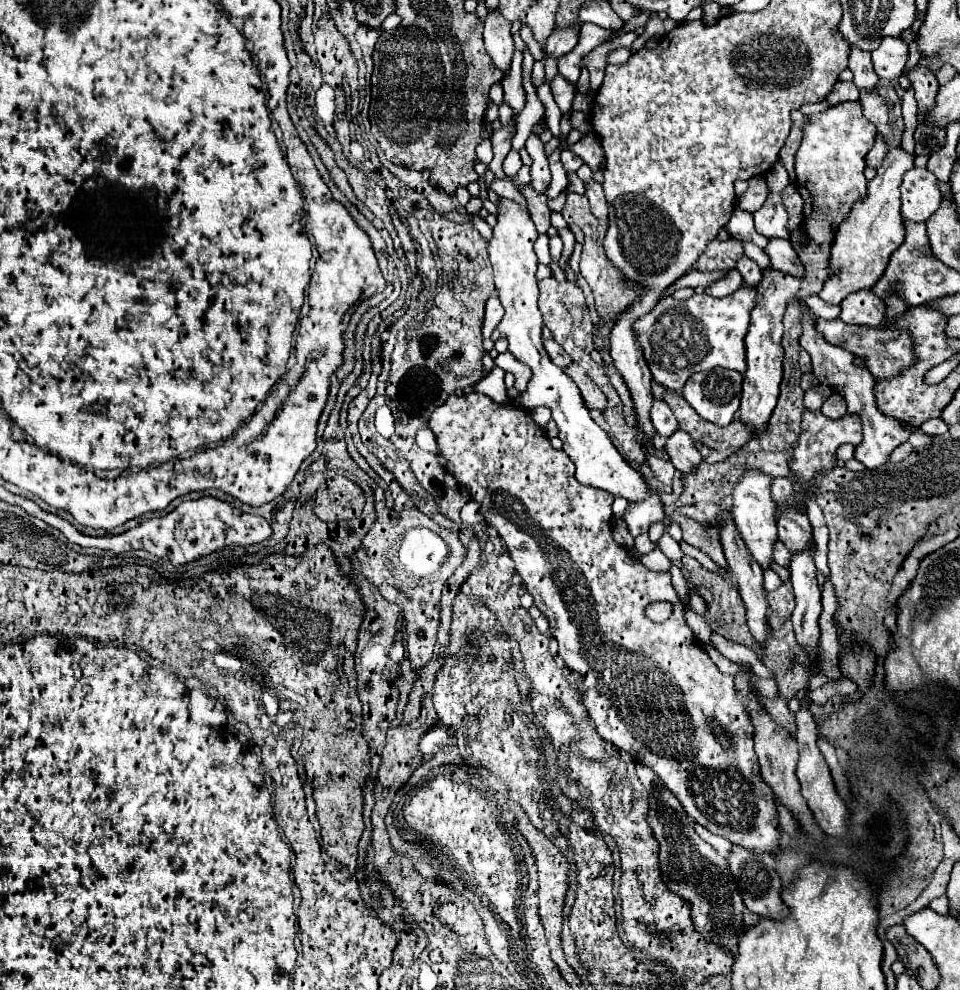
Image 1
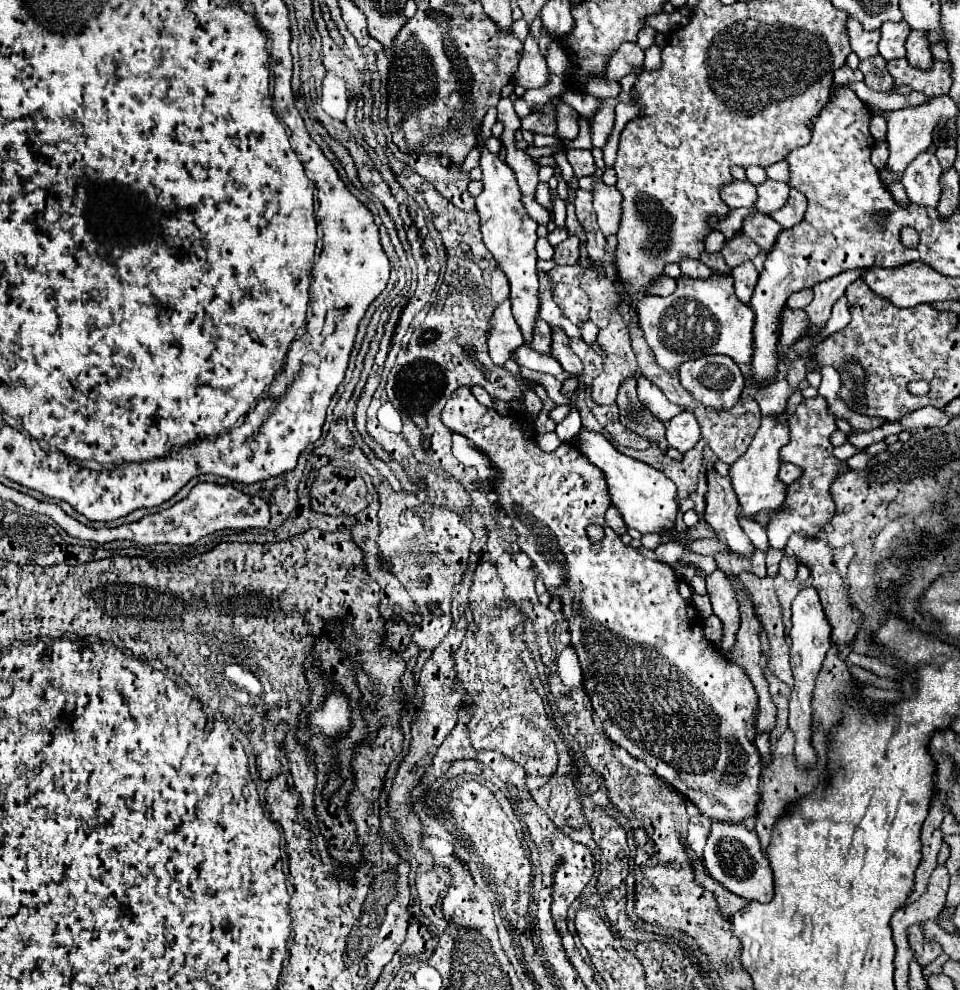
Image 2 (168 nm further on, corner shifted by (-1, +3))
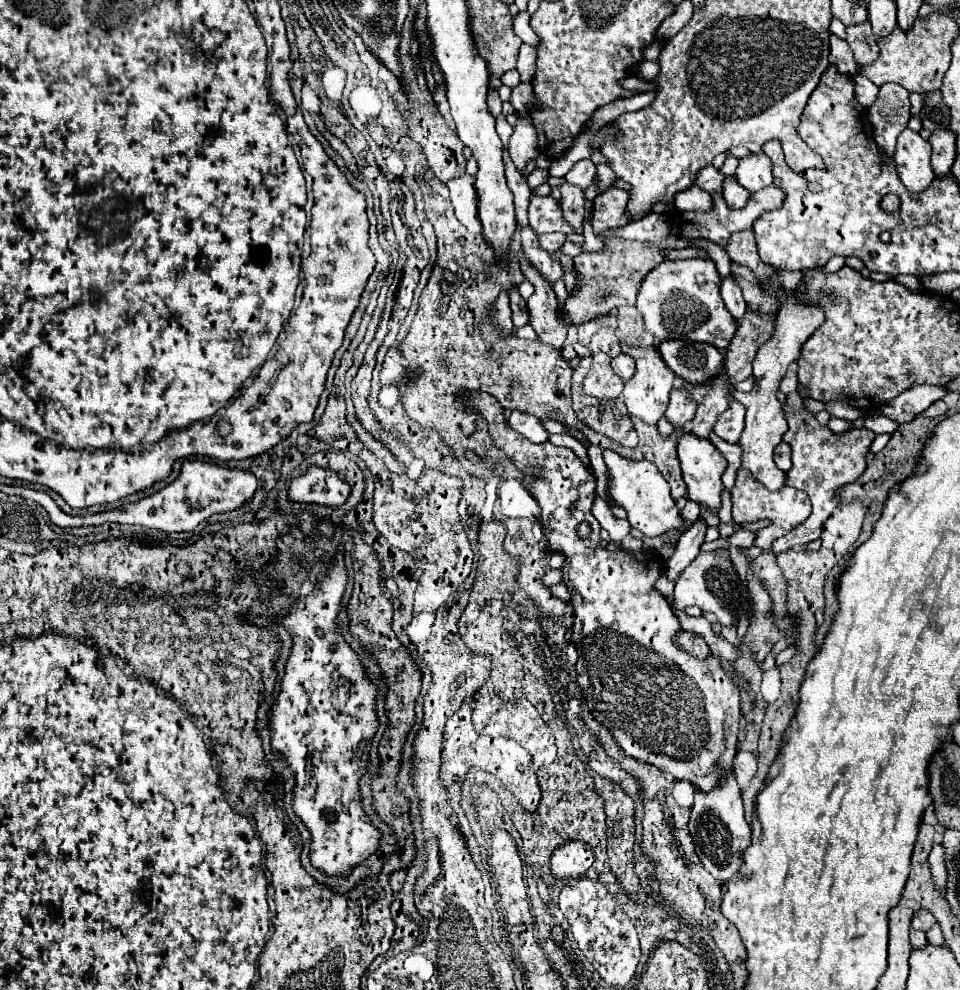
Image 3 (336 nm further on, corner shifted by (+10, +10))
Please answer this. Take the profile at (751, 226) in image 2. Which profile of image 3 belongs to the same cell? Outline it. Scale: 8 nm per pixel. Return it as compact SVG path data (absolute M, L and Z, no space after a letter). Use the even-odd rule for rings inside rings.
M729 179L723 187L723 199L729 203L729 207L741 209L749 201L749 191L745 191L735 179Z

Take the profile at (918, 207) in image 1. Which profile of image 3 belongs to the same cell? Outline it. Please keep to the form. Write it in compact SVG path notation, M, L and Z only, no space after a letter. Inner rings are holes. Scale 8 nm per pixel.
M905 129L897 139L895 151L895 169L899 173L901 183L911 193L925 191L935 179L931 171L931 145L919 133Z

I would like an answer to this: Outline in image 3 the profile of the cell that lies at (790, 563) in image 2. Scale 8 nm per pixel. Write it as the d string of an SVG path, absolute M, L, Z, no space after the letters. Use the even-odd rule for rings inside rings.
M797 391L787 395L787 401L783 403L783 411L785 411L785 417L789 423L789 429L783 435L783 441L793 449L793 467L787 473L787 485L805 491L811 499L813 511L809 515L809 519L805 519L805 523L799 523L793 531L789 531L787 535L783 535L781 539L777 539L771 545L771 551L775 555L779 555L781 551L803 547L805 543L819 539L819 535L823 531L823 521L839 505L835 491L845 483L853 483L865 471L865 465L867 465L865 457L867 457L869 445L875 437L875 433L867 431L865 427L853 428L845 435L831 433L829 427L821 427L817 423L815 415L811 411L807 411L807 407L803 405L803 399Z

